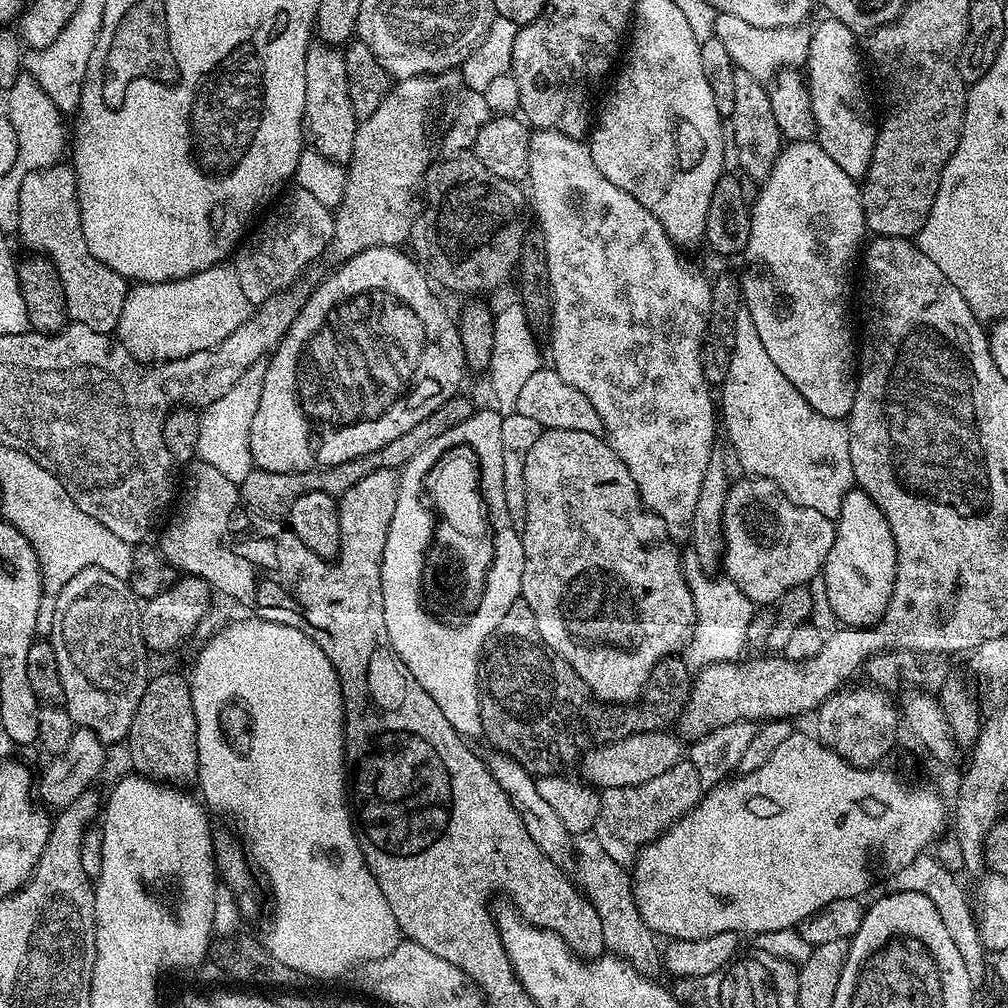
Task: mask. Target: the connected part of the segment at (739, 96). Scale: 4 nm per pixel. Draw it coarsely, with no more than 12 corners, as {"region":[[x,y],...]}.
{"region":[[734,74],[730,144],[749,181],[769,176],[782,151],[768,88]]}

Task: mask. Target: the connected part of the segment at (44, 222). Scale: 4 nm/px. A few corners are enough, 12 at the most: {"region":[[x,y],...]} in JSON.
{"region":[[76,171],[22,178],[16,232],[58,270],[68,318],[115,333],[129,281],[86,246]]}

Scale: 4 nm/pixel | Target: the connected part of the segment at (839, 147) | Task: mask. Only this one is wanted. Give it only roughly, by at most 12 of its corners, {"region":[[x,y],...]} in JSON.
{"region":[[811,29],[815,139],[860,182],[874,154],[857,33]]}

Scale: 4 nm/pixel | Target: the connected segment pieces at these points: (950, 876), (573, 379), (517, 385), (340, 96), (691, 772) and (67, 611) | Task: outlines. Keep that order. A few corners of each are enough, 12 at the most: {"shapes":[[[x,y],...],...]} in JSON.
{"shapes":[[[932,854],[891,877],[942,914],[966,974],[980,986],[986,953],[956,876]],[[529,135],[551,367],[687,541],[712,285],[584,140]],[[523,306],[495,313],[486,370],[499,417],[542,367]],[[308,45],[304,131],[344,166],[358,121],[339,47]],[[691,759],[603,789],[594,833],[614,861],[640,851],[696,807]],[[87,568],[51,605],[63,711],[127,741],[150,679],[141,601]]]}

